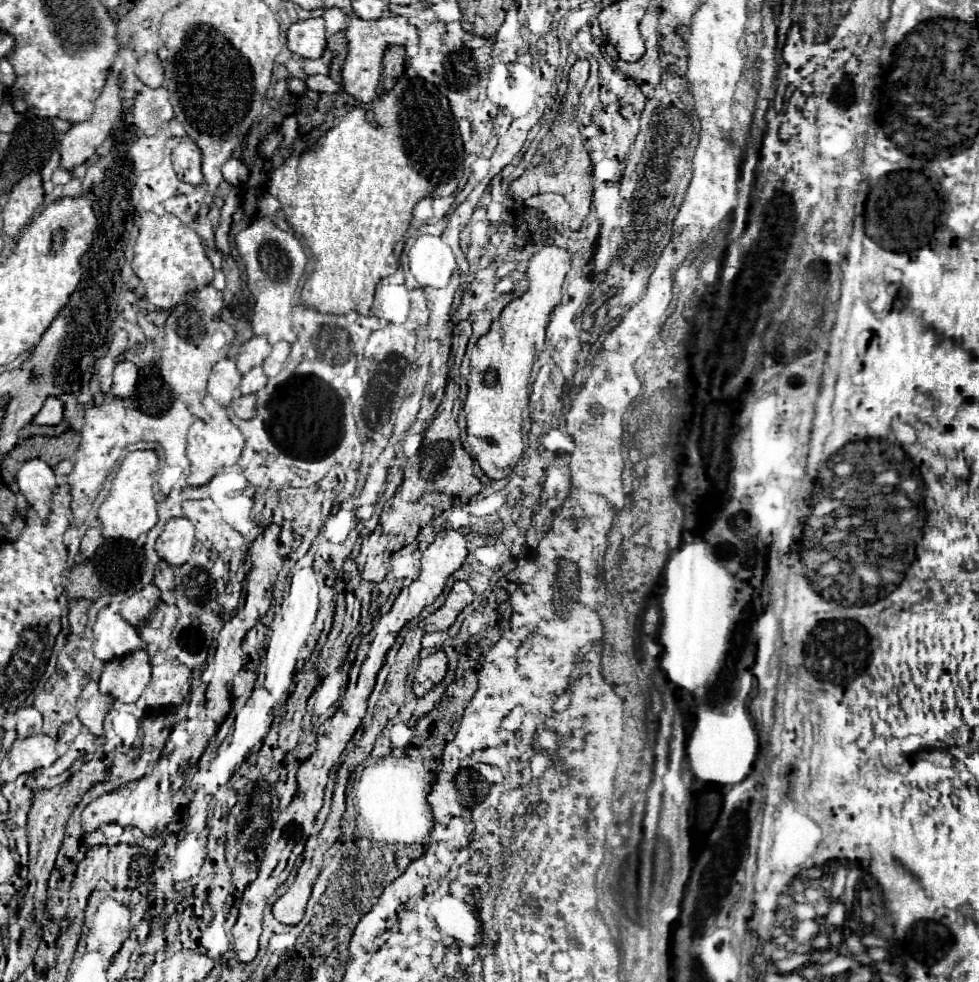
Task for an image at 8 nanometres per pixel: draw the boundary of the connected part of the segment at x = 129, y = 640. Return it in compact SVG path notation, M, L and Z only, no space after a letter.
M110 607L100 609L98 619L94 623L94 655L100 661L108 663L136 649L144 649L144 641L140 639L138 631L128 625L118 611L112 611Z

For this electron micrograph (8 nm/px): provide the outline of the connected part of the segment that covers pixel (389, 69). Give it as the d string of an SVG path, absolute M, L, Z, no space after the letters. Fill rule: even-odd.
M394 47L384 57L384 75L386 75L384 85L386 85L386 89L392 89L396 85L396 81L398 81L398 77L402 75L402 63L404 63L402 55L404 55L404 49Z

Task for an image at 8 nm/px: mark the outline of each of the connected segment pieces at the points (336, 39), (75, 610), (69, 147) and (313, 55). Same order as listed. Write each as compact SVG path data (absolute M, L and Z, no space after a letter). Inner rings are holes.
M338 31L334 35L328 35L328 49L334 53L332 65L330 65L330 73L338 75L340 73L340 65L346 59L346 33Z
M70 601L70 607L68 607L68 621L70 621L70 633L74 635L80 635L86 627L86 619L88 619L88 609L90 609L90 601Z
M110 75L108 81L106 81L106 87L102 91L102 95L96 99L96 107L94 107L94 115L84 121L84 123L76 123L70 127L70 131L62 137L60 141L60 167L62 169L74 169L82 163L86 163L88 159L92 159L96 155L96 149L106 141L106 137L110 135L110 129L112 129L112 123L116 121L116 117L120 115L122 111L122 99L120 99L120 77L118 75Z
M306 19L290 25L286 31L288 49L304 59L320 59L326 49L324 19Z

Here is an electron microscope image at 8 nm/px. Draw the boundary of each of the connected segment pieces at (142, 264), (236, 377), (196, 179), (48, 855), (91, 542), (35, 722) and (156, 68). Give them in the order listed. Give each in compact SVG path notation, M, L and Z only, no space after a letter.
M170 213L142 215L140 235L134 245L134 259L130 265L146 287L146 299L158 309L172 309L184 299L186 293L198 291L214 277L214 267L206 257L198 235L192 227Z
M222 359L212 369L212 375L210 375L206 386L206 394L216 399L216 403L220 403L222 407L226 407L234 399L234 391L238 389L240 379L242 377L236 371L236 361L234 359Z
M182 139L174 147L172 163L174 163L174 171L176 171L180 181L190 183L190 185L202 183L202 171L200 171L202 155L200 155L200 149L196 147L196 143L192 139Z
M92 759L88 763L82 765L82 769L78 773L74 773L64 785L58 785L54 789L38 789L34 791L34 803L32 803L32 809L28 813L28 843L29 843L29 863L28 863L28 887L25 893L41 893L38 890L42 890L42 893L46 893L47 900L47 886L51 871L55 865L58 849L62 845L62 839L64 839L64 829L66 829L66 821L70 817L70 813L74 811L74 807L78 805L78 801L82 799L82 795L94 785L94 783L100 783L106 779L106 765L100 761L100 759Z
M90 527L90 529L86 531L86 535L82 537L82 545L80 545L82 557L84 557L84 559L90 559L102 543L104 543L104 537L102 537L100 529L98 529L98 527Z
M24 707L24 709L18 709L14 713L14 719L18 721L16 725L16 733L20 739L28 737L28 735L38 735L42 733L42 715L40 711L36 711L34 707Z
M146 53L144 57L138 59L136 77L144 85L148 85L152 89L162 87L162 83L164 83L164 67L162 67L162 63L160 63L160 59L158 59L156 53Z

